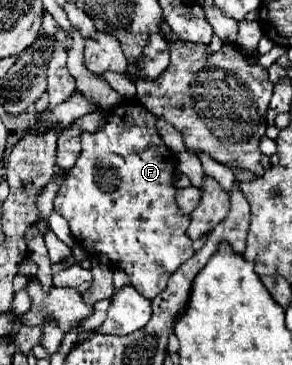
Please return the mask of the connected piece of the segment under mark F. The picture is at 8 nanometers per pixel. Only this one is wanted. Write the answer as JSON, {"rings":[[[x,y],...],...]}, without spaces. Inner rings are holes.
{"rings":[[[123,102],[111,110],[103,130],[95,134],[83,132],[81,156],[67,172],[55,198],[55,210],[69,222],[79,246],[95,258],[105,258],[113,268],[125,270],[131,286],[149,300],[159,294],[171,274],[195,254],[191,238],[187,236],[191,216],[183,214],[175,202],[175,156],[159,138],[155,122],[157,118],[139,102]]]}

